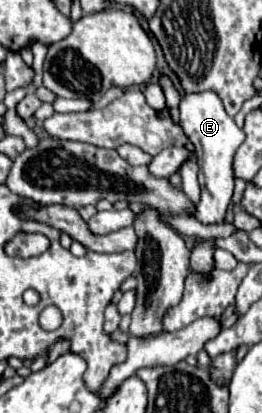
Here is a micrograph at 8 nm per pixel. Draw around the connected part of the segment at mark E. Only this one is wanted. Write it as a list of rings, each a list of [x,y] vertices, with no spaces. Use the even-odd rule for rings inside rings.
[[[212,91],[200,93],[182,93],[180,99],[180,125],[188,139],[196,147],[198,155],[198,181],[200,181],[200,201],[196,203],[196,219],[204,225],[224,223],[228,205],[234,191],[232,175],[232,157],[244,141],[244,131],[234,123],[234,119],[224,111],[220,97]]]

